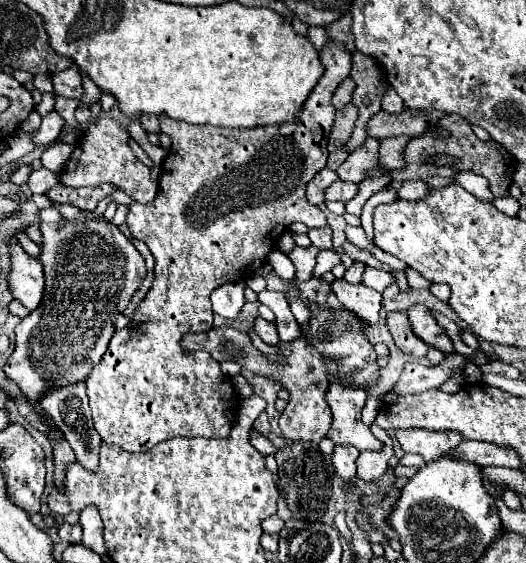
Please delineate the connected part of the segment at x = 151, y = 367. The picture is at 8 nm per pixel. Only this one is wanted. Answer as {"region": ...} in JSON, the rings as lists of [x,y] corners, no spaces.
{"region":[[[330,39],[322,47],[320,59],[326,73],[304,103],[304,121],[298,121],[296,125],[224,129],[158,117],[160,131],[172,139],[172,149],[162,161],[158,195],[146,205],[132,203],[126,219],[132,237],[144,241],[156,259],[154,283],[132,317],[132,329],[114,333],[108,353],[86,379],[94,429],[104,443],[114,443],[128,453],[140,453],[150,451],[154,445],[168,441],[170,437],[228,437],[230,425],[224,411],[238,409],[232,381],[222,375],[218,361],[212,359],[210,353],[186,353],[180,341],[186,333],[212,329],[210,293],[224,283],[246,281],[252,277],[256,269],[266,263],[268,253],[278,247],[278,239],[292,223],[302,221],[308,227],[326,225],[326,215],[306,199],[306,183],[326,167],[326,143],[336,113],[332,107],[332,93],[340,81],[350,75],[352,53],[344,43]]]}

